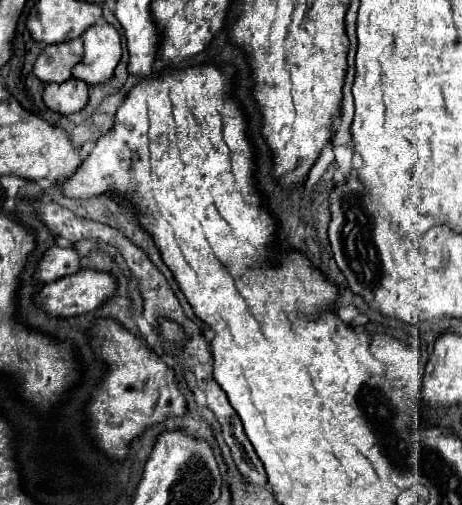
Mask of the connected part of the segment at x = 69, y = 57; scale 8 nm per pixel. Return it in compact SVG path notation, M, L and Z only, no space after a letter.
M81 38L47 46L43 54L37 58L33 72L41 82L63 84L71 78L71 70L75 64L79 64L79 60L83 60Z

